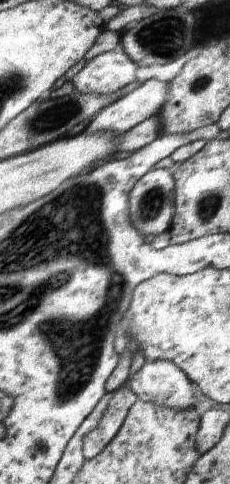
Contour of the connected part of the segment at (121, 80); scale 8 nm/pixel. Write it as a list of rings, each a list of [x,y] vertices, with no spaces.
[[[121,49],[117,51],[108,51],[96,55],[92,61],[88,61],[74,77],[72,77],[72,85],[79,93],[88,93],[90,95],[110,95],[116,91],[123,91],[128,87],[137,85],[136,69],[138,65]]]

